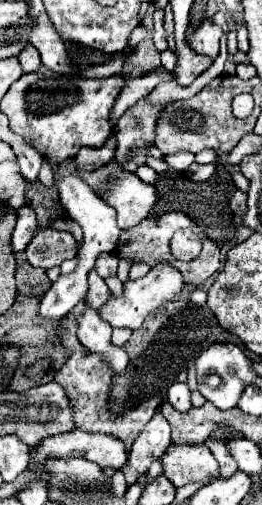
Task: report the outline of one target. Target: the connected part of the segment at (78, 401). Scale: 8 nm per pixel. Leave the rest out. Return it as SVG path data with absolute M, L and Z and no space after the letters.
M81 301L63 321L61 321L61 337L63 337L63 347L67 347L71 351L71 357L67 359L67 363L55 373L55 381L59 381L65 389L67 395L71 397L71 403L75 405L75 419L79 421L79 429L89 431L89 433L111 433L115 437L119 437L127 449L131 449L135 437L139 435L139 431L151 421L155 415L155 409L159 407L159 403L163 401L163 393L155 393L142 401L142 407L132 407L127 413L117 415L109 411L109 395L111 395L111 369L107 365L101 365L101 359L95 359L93 355L85 355L83 345L79 343L79 339L75 337L77 325L75 325L75 315L79 315L85 309L85 301Z

